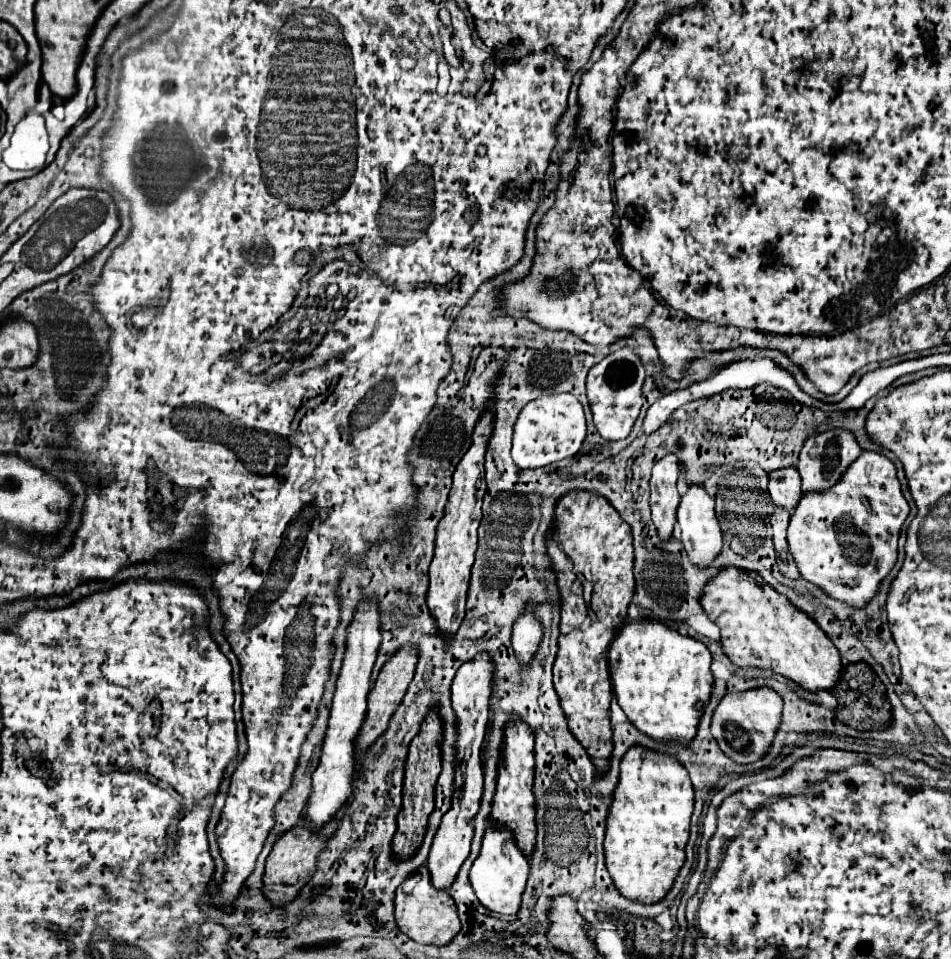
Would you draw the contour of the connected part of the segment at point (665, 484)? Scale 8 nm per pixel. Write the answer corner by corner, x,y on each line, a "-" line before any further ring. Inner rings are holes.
672,454
656,462
652,470
650,506
652,506
652,522
658,530
660,540
670,540
676,524
676,510
680,504
680,494
676,490
678,470
680,470
678,460

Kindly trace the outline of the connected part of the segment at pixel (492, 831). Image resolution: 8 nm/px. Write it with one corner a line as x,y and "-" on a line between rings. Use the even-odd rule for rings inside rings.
488,826
484,840
482,840
480,856
474,860
470,868
470,884
474,888
478,902
490,914
496,914
506,920
514,920
520,910
520,902
522,902
528,876
530,876
530,864
526,856
516,848
514,836
508,834
508,828

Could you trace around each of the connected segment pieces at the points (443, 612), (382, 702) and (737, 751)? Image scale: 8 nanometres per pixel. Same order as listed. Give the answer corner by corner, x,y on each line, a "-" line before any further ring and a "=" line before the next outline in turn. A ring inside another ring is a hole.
486,412
480,418
480,424
476,424
472,446
466,452
466,456
460,460
456,472
454,472
454,484
446,502
444,518
440,520
436,528
436,550
434,560
430,564
430,590
426,596
426,602
430,606
430,612
434,614
440,632
444,638
452,638
458,626
464,618
464,606
466,606
466,592
468,592
468,580
470,580
470,568
474,564
474,552
476,552
476,532
480,526
480,506
486,492
484,484
484,452
486,442
492,432
492,414
=
404,644
396,650
396,654
382,666
380,670
380,676
374,684
374,688
370,690
368,694
368,714
366,714
366,720
364,720
364,728
360,730
360,736
356,738
356,758
364,756
364,750
368,746
372,746
372,740
376,740
388,726
388,720
392,718
394,710
398,708
402,696
406,692
400,692
400,690
406,690
408,684
412,682
414,678
414,670
416,670
416,662
418,662
418,646
416,644
=
770,688
736,692
724,696
712,716
712,734
720,750
736,764
752,764
768,754
782,718
782,698

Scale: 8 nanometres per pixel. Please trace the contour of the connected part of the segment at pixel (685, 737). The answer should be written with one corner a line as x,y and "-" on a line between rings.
658,620
626,622
622,632
616,634
610,646
610,676
618,704
628,716
628,720
642,734
650,736
656,742
676,742
682,746
688,746
692,742
692,738
696,736
698,722
712,694
714,678
710,672
710,664
712,656
702,642
688,636
680,636
674,628
668,628

